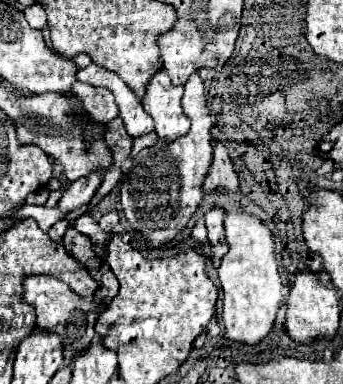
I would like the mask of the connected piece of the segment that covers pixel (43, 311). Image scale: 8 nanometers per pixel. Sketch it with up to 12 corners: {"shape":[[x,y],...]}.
{"shape":[[49,275],[25,279],[37,327],[61,335],[65,365],[95,339],[97,311]]}

